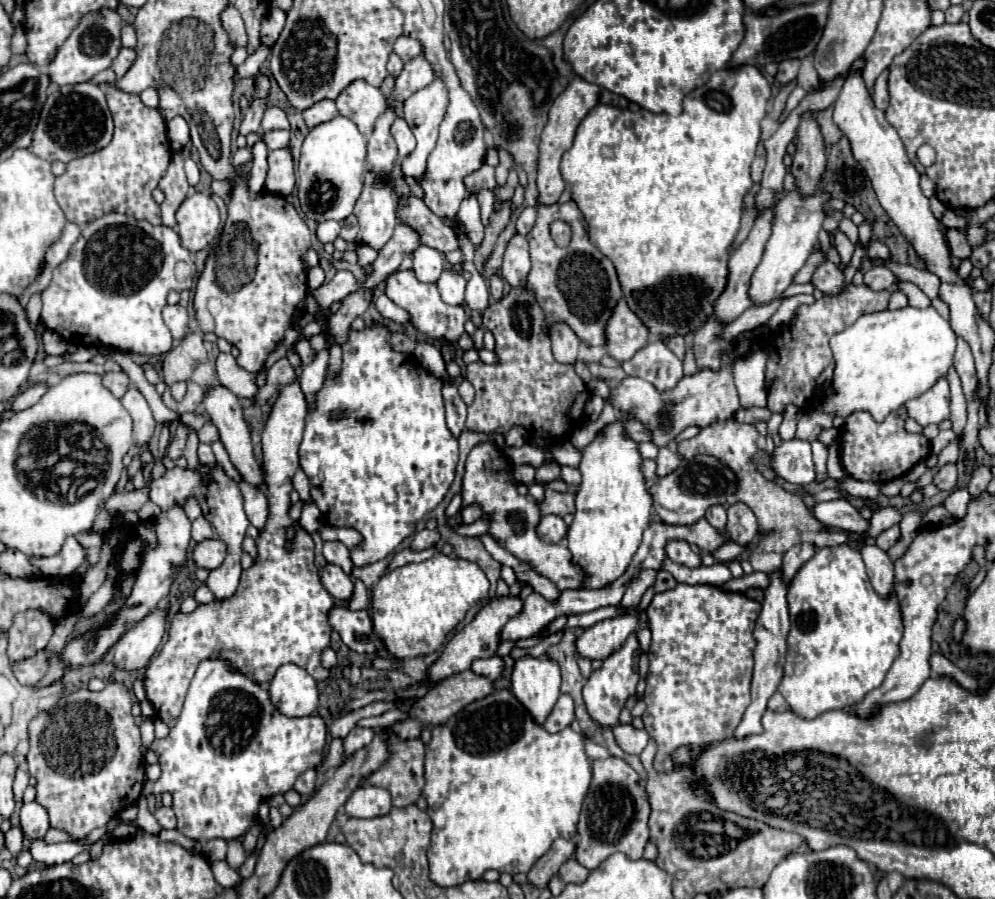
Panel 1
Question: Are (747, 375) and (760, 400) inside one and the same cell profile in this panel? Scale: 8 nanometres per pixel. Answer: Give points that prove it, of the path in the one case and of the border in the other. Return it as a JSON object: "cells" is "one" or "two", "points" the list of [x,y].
{"cells":"one","points":[[751,388]]}

